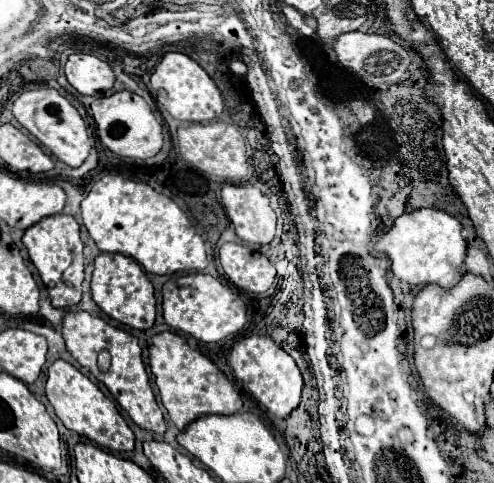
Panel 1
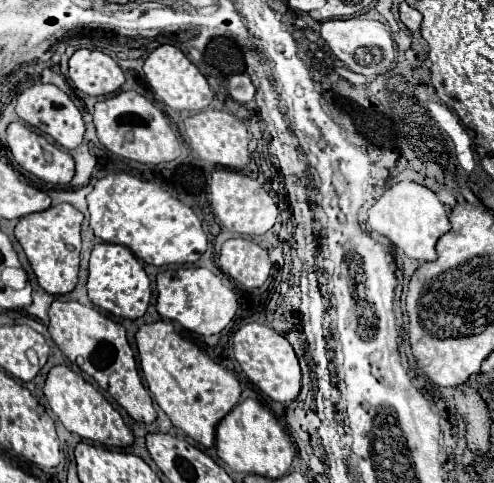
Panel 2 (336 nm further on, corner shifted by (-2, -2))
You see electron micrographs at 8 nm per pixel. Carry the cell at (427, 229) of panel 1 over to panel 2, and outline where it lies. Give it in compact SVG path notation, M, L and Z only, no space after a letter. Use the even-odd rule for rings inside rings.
M402 180L386 188L384 194L376 200L376 204L368 210L368 226L372 232L390 238L390 242L406 256L418 262L426 262L436 258L434 246L438 238L450 230L450 220L444 204L430 188L410 180Z

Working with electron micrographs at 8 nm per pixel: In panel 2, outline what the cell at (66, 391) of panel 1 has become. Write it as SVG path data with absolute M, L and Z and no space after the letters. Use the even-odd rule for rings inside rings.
M58 364L48 372L46 384L44 384L44 396L46 396L52 412L66 426L66 430L70 430L86 440L100 442L104 446L114 446L114 448L124 448L134 442L130 428L124 424L122 416L112 408L112 404L104 398L104 394L98 388L94 388L92 384L88 384L80 374L72 372L68 366Z

